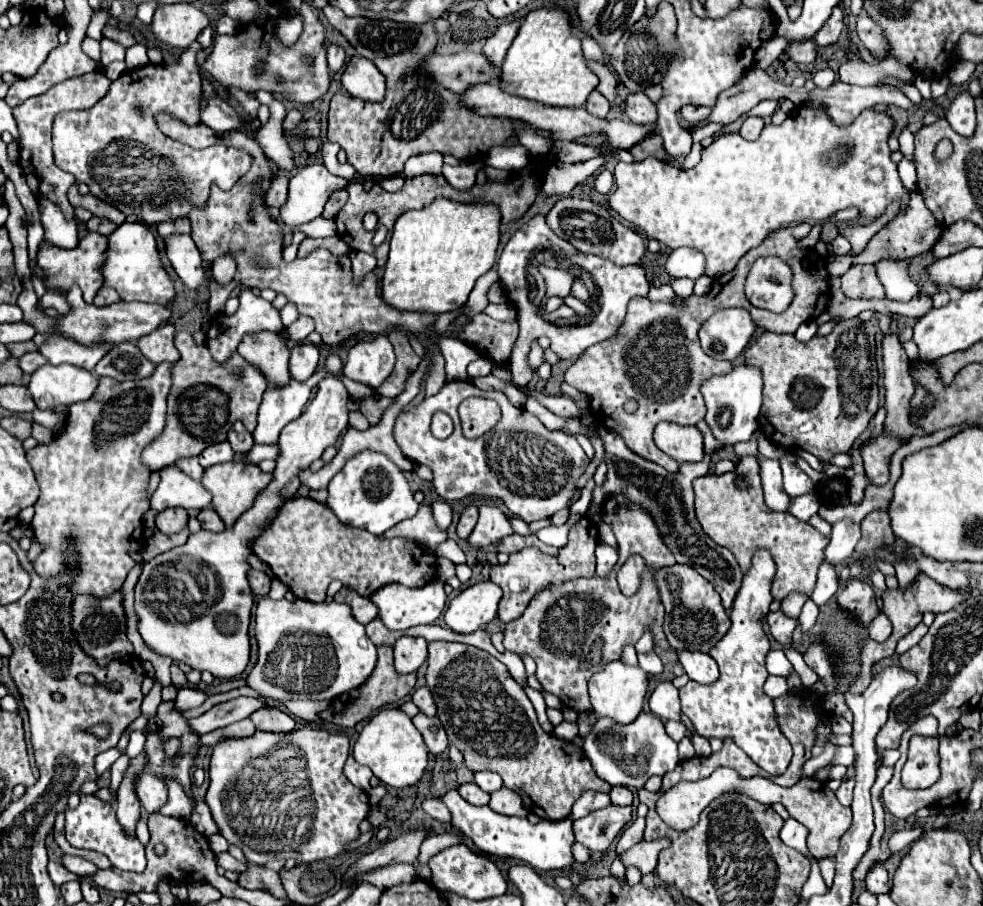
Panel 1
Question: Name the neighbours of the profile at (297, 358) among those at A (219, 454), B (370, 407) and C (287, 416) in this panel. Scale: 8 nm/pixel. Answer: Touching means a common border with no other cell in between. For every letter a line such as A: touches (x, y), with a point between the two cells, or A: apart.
A: apart
B: apart
C: touches (304, 379)

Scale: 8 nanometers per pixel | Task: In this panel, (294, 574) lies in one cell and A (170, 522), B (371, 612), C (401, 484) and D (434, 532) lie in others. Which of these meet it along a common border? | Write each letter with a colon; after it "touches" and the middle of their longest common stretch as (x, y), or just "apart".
A: apart
B: touches (356, 591)
C: touches (349, 524)
D: touches (412, 539)

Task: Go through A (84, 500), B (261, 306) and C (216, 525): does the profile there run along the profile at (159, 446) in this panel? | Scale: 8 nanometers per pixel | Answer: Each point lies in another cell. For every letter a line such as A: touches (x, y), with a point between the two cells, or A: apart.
A: touches (160, 427)
B: touches (213, 356)
C: apart

